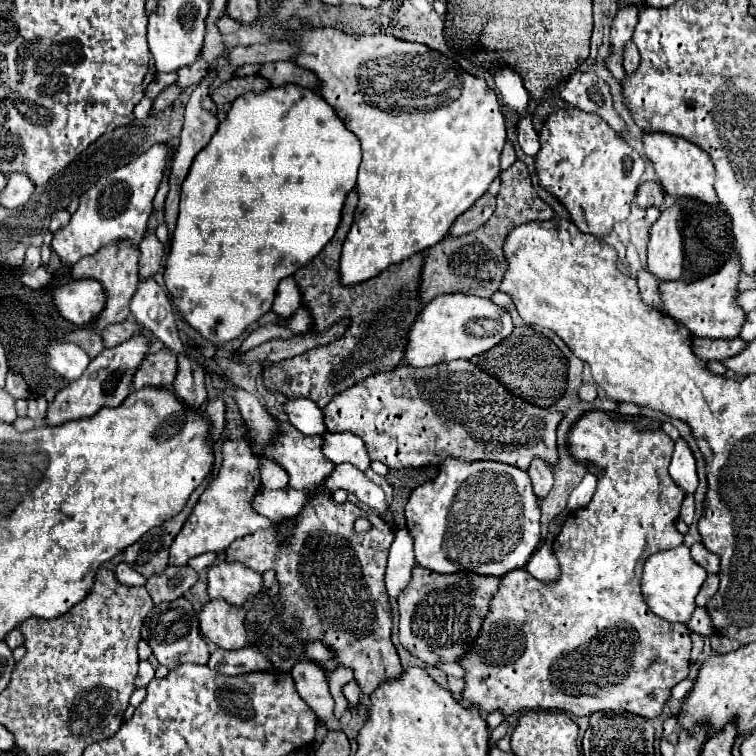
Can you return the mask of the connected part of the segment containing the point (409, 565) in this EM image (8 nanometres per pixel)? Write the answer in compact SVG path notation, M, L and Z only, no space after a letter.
M400 528L396 530L396 538L392 542L386 568L386 588L390 598L396 598L410 584L414 566L416 558L412 550L412 536L406 528Z

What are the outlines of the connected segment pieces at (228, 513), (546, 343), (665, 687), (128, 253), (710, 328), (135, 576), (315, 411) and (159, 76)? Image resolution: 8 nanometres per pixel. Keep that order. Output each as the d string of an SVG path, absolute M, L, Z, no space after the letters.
M228 440L222 446L224 462L216 480L204 490L198 504L194 506L190 518L174 538L170 546L170 564L188 566L188 562L204 552L224 552L236 538L256 532L258 528L274 526L264 516L256 514L250 506L254 494L260 488L260 468L258 460L246 440Z
M514 304L506 310L518 328L496 348L472 358L472 362L490 376L496 376L496 380L500 380L508 390L518 390L520 398L528 400L530 404L548 408L552 412L564 412L564 416L568 416L568 408L556 408L556 404L564 400L564 380L568 380L568 360L564 360L564 352L570 348L566 348L566 344L546 328L524 326Z
M586 412L570 430L568 434L568 450L572 452L574 460L580 460L588 464L592 470L598 472L598 488L590 500L590 504L582 510L576 510L568 516L564 522L556 542L554 552L558 556L558 562L562 566L562 576L554 584L540 584L536 578L532 578L526 570L508 572L508 576L502 578L500 588L496 596L492 598L492 608L484 620L482 632L476 638L470 656L462 662L462 668L466 670L466 688L462 692L462 698L470 700L484 712L492 712L500 708L504 716L514 714L518 710L560 710L574 716L590 716L598 710L626 710L644 718L656 718L662 712L662 706L670 698L670 690L688 676L688 664L690 664L690 650L692 640L686 624L672 624L666 620L660 620L660 616L654 616L652 610L646 608L642 592L640 592L640 578L642 578L642 566L648 556L676 548L684 542L684 536L676 530L676 518L680 514L680 504L686 496L686 492L680 492L680 486L674 484L674 480L668 476L668 464L674 452L672 438L662 430L638 430L632 422L616 422L606 412Z
M118 242L118 244L108 244L106 248L102 248L98 254L94 256L86 256L82 258L78 264L74 264L72 268L72 278L74 280L84 280L84 278L92 278L98 280L104 290L106 290L106 308L102 310L102 314L96 320L96 334L102 334L102 330L110 324L118 324L124 322L130 314L130 300L136 292L138 286L138 248L132 248L126 242Z
M734 254L728 260L728 264L724 264L718 272L700 278L696 282L682 282L682 280L658 282L662 308L664 312L668 312L668 316L682 322L698 338L736 338L746 320L746 314L734 302L738 276L740 276L740 262L738 256Z
M120 562L120 564L114 568L114 576L116 576L116 580L120 580L120 584L124 584L124 586L144 586L144 584L146 584L144 576L140 576L138 572L134 572L126 562Z
M298 398L298 400L288 400L284 404L286 414L290 418L290 424L300 430L306 436L324 436L328 430L324 426L324 416L322 410L306 398Z
M158 72L156 74L156 78L154 78L154 80L148 84L148 88L144 90L144 96L146 96L146 98L150 98L150 100L154 100L154 98L156 98L156 96L158 96L158 94L164 90L164 88L168 88L170 84L174 84L174 82L176 82L176 78L177 72Z

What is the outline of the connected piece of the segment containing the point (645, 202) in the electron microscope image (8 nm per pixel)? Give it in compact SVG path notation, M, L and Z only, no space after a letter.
M642 182L636 192L636 204L644 210L650 206L660 208L664 204L664 198L666 198L664 188L658 182Z

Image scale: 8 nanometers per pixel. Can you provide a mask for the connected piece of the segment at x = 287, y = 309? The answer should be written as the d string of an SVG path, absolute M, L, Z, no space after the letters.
M284 278L278 284L272 310L280 318L288 318L288 316L294 314L296 308L300 308L300 292L298 292L298 286L296 286L296 282L292 278Z

